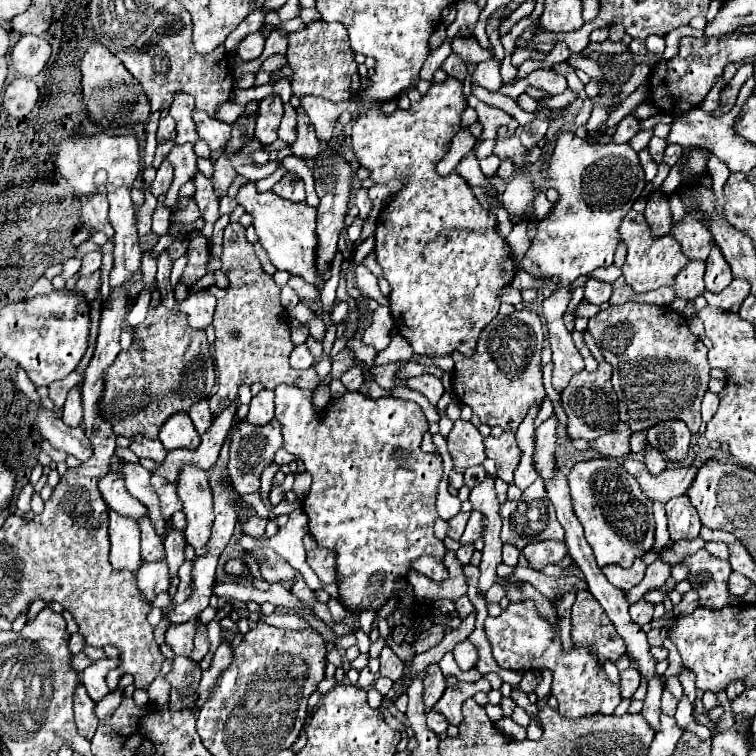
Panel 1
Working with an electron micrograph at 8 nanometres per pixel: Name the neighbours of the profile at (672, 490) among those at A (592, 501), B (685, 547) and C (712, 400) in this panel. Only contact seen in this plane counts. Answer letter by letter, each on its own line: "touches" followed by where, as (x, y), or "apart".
A: touches (636, 481)
B: apart
C: apart

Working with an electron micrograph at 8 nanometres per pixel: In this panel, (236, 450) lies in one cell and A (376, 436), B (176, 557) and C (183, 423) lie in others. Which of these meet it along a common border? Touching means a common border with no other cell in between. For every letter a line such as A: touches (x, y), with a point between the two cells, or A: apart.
A: touches (281, 429)
B: apart
C: apart

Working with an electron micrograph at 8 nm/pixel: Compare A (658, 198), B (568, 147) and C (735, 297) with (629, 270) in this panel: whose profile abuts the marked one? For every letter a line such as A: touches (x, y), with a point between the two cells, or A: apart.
A: touches (651, 228)
B: touches (620, 223)
C: apart

